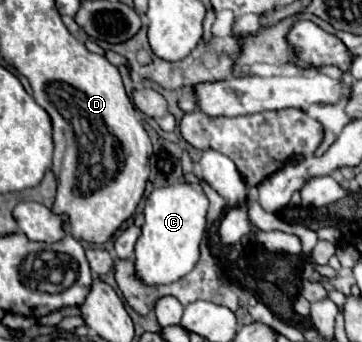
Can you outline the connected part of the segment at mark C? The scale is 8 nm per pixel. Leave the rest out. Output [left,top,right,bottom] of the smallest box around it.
[135,184,209,286]

